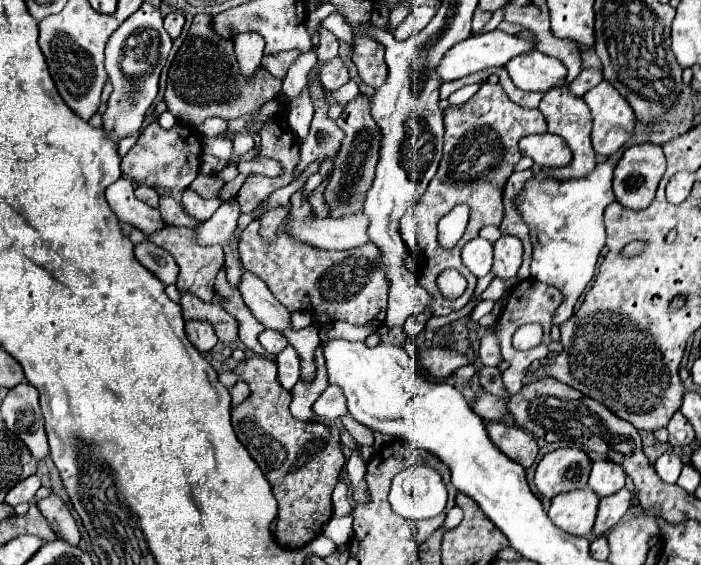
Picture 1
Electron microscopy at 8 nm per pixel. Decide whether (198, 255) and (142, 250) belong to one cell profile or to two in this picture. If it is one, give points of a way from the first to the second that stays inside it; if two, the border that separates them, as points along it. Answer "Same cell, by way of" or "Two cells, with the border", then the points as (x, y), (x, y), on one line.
Two cells, with the border (149, 238), (150, 242), (166, 249), (169, 255), (174, 256), (176, 264), (180, 267), (180, 274), (178, 274), (176, 284)

